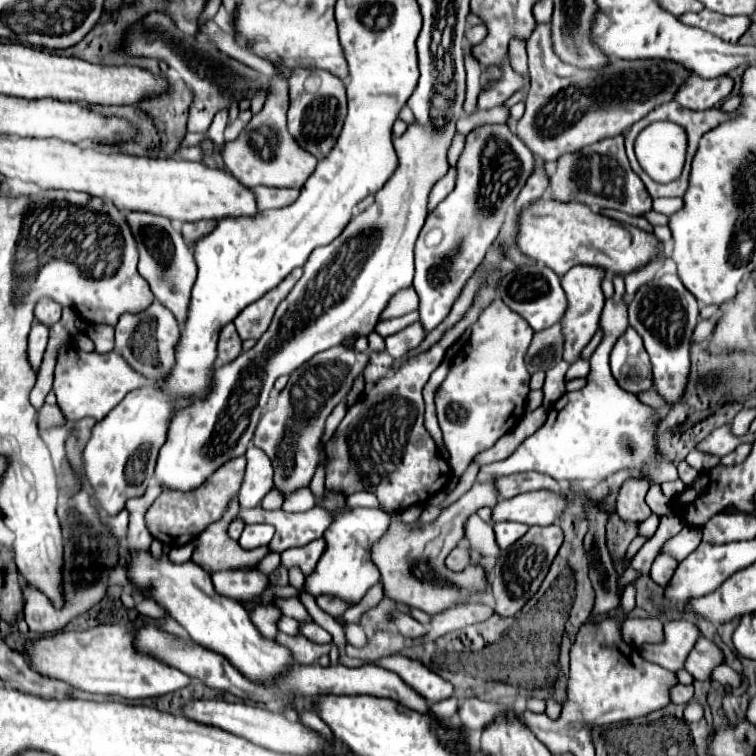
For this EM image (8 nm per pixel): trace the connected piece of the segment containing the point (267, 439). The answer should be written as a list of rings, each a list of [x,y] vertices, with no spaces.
[[[334,346],[318,352],[310,364],[302,364],[298,372],[290,374],[286,388],[278,396],[274,410],[268,410],[256,428],[254,446],[264,450],[274,464],[274,486],[288,496],[292,490],[308,486],[320,462],[318,442],[322,438],[324,422],[332,408],[346,398],[354,380],[370,362],[368,352],[358,352],[346,346]]]

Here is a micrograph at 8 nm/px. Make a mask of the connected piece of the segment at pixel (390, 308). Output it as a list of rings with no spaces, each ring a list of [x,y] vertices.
[[[412,286],[404,288],[404,290],[398,290],[398,292],[390,298],[390,302],[386,304],[386,308],[382,310],[380,320],[404,316],[404,314],[408,314],[408,312],[412,312],[412,310],[418,310],[418,304],[420,304],[420,300],[418,300],[418,294],[416,294],[416,290],[414,290]]]

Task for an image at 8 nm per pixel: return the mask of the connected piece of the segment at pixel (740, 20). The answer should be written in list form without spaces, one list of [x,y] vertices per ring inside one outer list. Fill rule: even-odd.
[[[702,10],[698,14],[682,14],[678,18],[684,20],[684,24],[712,32],[726,42],[738,42],[738,38],[750,28],[750,16],[724,16],[712,10]]]

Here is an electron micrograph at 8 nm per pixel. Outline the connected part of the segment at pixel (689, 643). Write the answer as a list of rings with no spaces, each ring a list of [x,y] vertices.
[[[666,620],[664,634],[666,634],[666,642],[652,646],[644,644],[640,648],[642,656],[672,672],[682,670],[696,640],[702,636],[700,628],[688,620]]]

